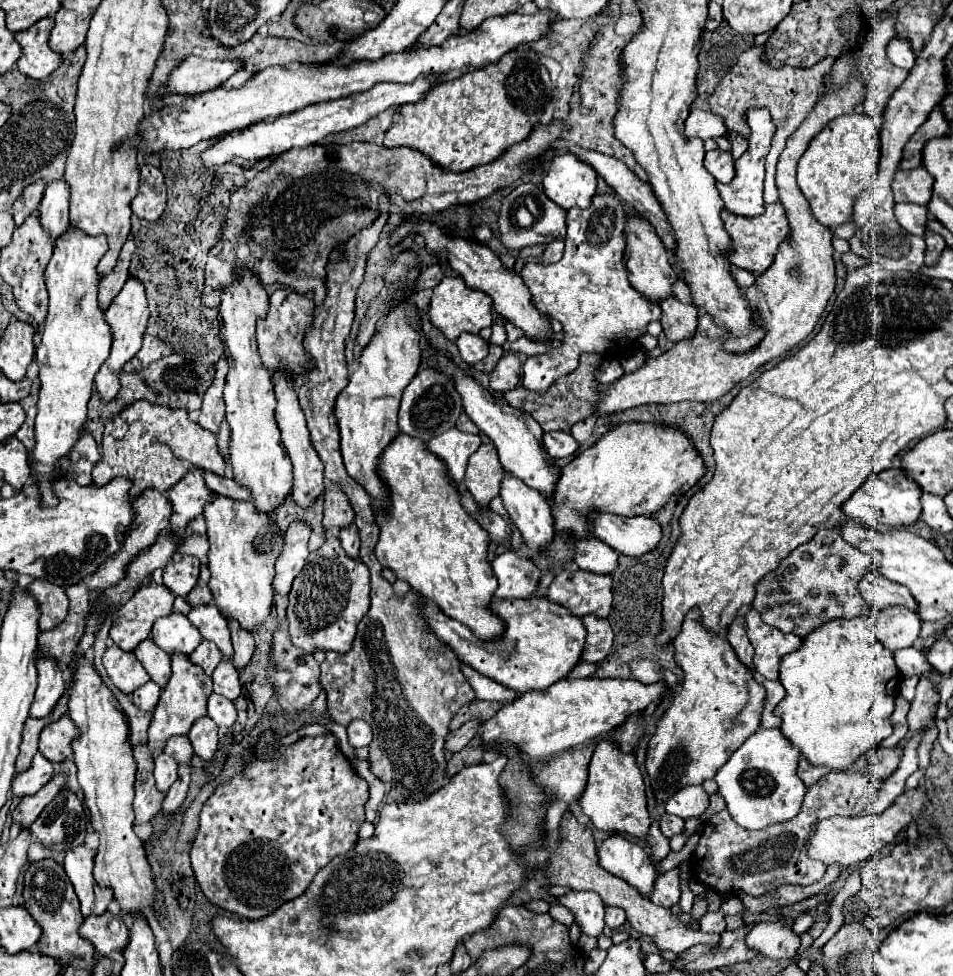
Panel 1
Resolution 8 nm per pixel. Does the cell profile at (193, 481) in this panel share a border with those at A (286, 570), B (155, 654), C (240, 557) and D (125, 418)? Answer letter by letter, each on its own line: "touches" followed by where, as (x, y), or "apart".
A: apart
B: apart
C: touches (206, 502)
D: touches (184, 476)

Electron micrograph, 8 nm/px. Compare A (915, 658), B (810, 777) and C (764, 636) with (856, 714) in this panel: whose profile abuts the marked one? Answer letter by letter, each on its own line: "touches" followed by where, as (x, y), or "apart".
A: touches (894, 658)
B: touches (815, 764)
C: touches (786, 654)

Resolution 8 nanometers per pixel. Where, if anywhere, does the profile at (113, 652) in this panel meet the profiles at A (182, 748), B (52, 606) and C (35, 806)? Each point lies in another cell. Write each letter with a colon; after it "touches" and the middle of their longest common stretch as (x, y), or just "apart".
A: apart
B: apart
C: apart

